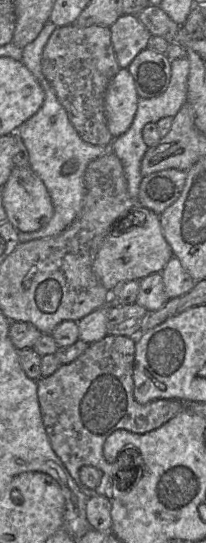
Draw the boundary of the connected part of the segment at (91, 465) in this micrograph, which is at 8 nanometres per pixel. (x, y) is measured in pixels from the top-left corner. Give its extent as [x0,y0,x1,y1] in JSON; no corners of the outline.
[37,334,186,500]

